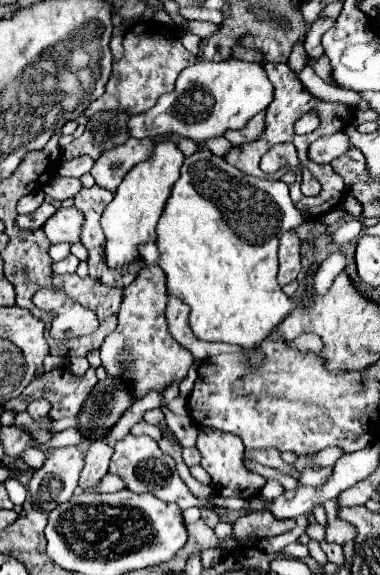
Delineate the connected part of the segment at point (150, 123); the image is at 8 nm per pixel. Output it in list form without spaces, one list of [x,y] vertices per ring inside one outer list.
[[[203,60],[185,68],[175,82],[173,92],[163,94],[157,104],[137,116],[129,118],[127,130],[133,138],[147,138],[157,134],[181,136],[193,142],[205,142],[221,136],[225,130],[239,130],[257,112],[265,110],[273,100],[273,86],[265,76],[261,64],[245,60]]]

